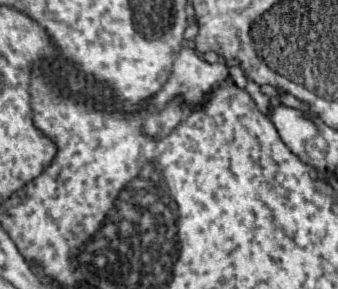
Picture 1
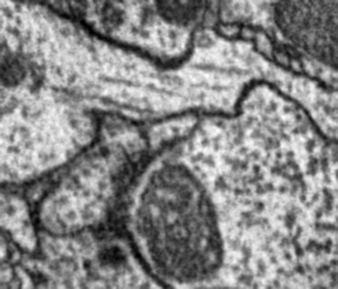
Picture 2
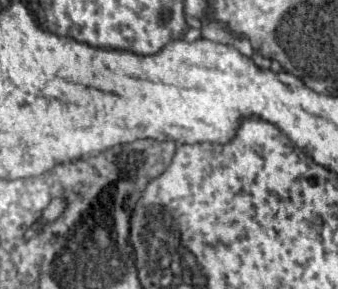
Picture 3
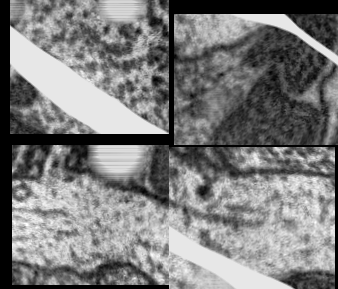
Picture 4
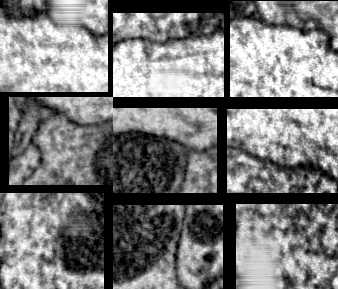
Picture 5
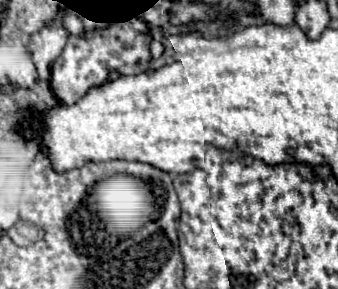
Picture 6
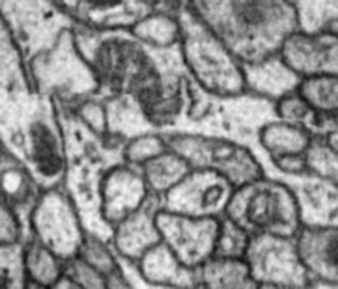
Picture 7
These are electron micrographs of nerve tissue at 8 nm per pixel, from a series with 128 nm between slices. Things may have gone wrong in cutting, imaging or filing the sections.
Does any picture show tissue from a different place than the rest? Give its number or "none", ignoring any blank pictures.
7

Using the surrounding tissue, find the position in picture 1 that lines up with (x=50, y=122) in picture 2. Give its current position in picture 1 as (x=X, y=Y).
(x=27, y=132)

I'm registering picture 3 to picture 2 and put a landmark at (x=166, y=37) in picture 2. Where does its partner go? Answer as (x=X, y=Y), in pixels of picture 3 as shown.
(x=146, y=52)

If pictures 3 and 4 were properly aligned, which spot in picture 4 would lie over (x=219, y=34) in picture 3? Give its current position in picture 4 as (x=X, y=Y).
(x=67, y=168)

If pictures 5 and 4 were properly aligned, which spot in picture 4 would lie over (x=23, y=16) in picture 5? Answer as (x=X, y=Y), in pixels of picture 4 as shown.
(x=178, y=181)

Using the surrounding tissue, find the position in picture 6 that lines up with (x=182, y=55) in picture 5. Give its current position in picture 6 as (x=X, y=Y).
(x=149, y=80)

